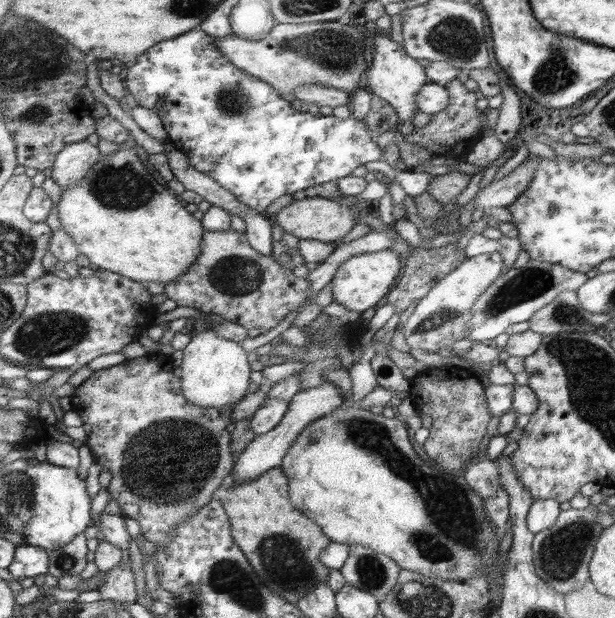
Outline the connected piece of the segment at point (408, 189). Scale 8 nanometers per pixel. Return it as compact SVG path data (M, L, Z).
M367 163L364 165L366 171L376 172L380 174L385 180L394 178L400 187L408 196L418 196L428 190L433 176L425 171L416 172L414 170L404 171L402 168L392 169L392 167L385 167L380 163Z

